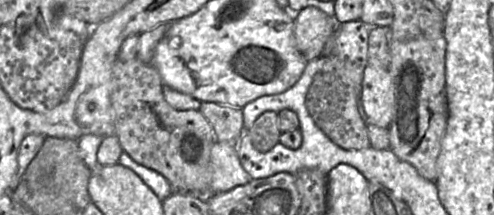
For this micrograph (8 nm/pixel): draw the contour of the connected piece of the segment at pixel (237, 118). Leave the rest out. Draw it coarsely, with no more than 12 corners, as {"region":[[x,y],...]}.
{"region":[[201,102],[199,112],[217,141],[237,145],[242,108]]}

